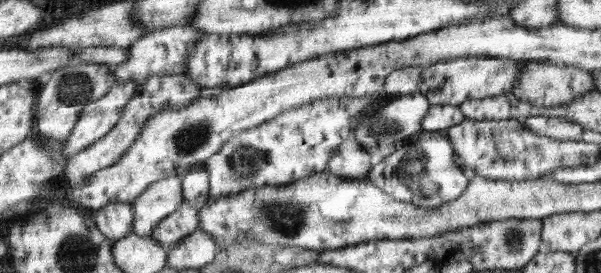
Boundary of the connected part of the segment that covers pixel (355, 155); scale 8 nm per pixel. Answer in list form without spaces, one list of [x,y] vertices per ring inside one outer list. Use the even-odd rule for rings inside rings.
[[[348,136],[337,150],[335,158],[328,163],[327,170],[337,177],[360,179],[368,176],[372,169],[371,158],[354,136]]]

